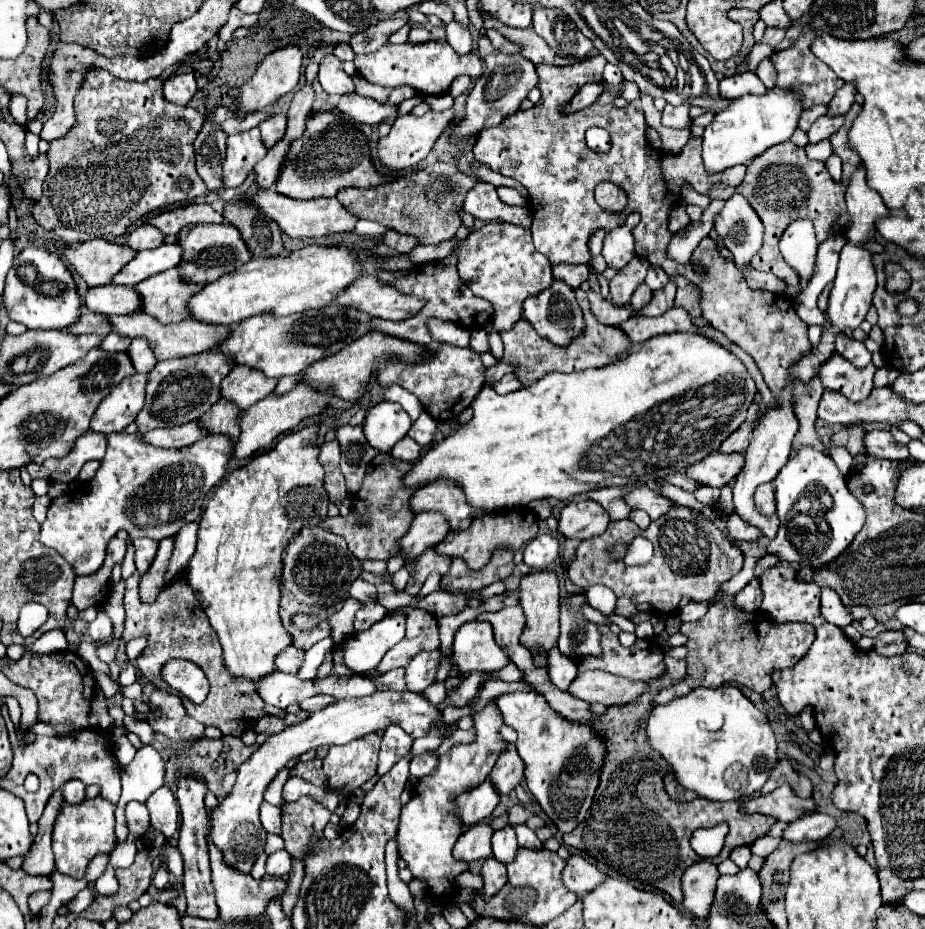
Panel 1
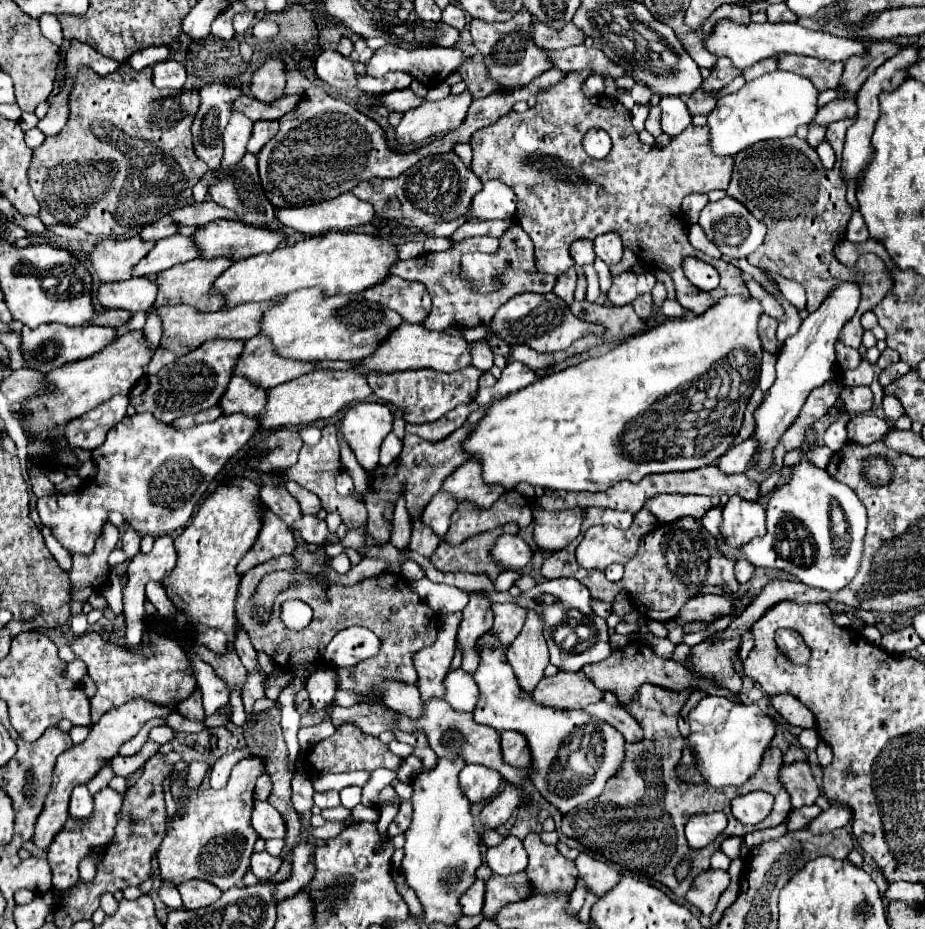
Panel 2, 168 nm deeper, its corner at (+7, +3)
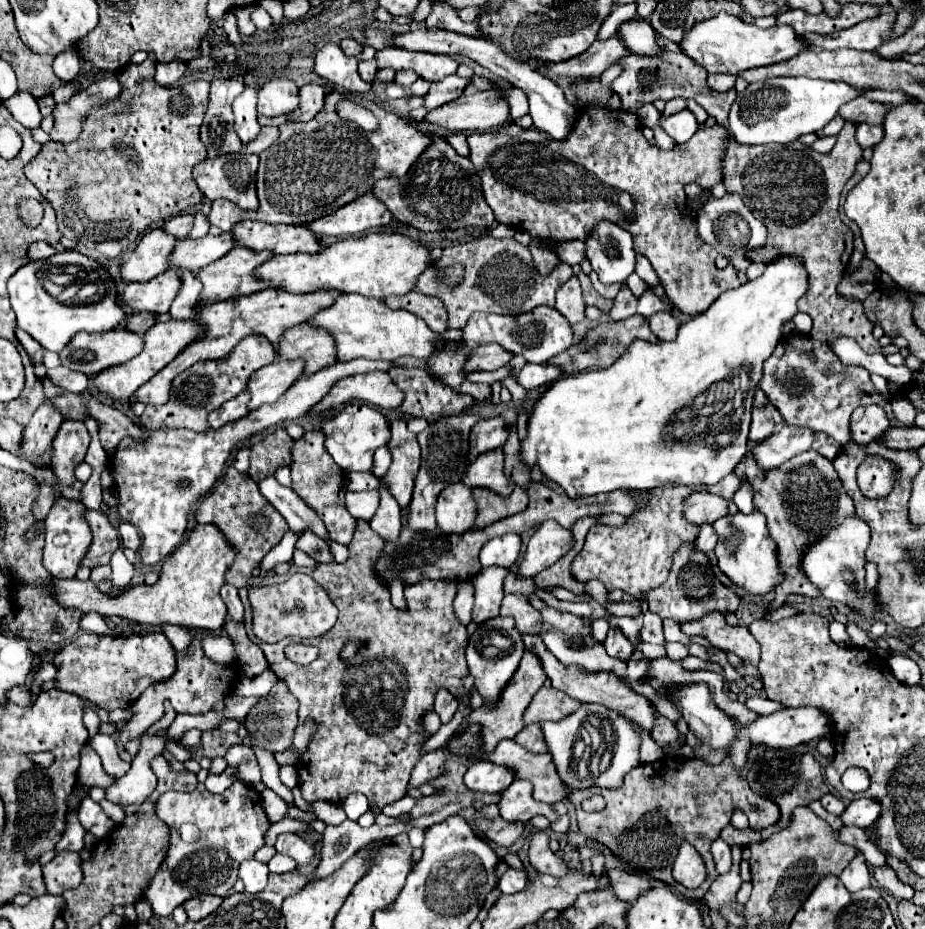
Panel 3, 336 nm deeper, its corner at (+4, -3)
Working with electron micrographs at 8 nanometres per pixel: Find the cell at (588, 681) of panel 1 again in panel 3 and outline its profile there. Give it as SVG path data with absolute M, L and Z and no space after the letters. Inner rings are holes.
M541 687L525 709L523 721L525 725L541 721L559 721L577 711L579 707L581 703L577 699L571 699L569 695L563 695L563 691L557 691L553 687Z

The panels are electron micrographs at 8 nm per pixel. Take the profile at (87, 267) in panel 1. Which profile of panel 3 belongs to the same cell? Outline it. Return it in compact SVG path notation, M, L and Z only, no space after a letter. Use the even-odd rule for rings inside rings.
M163 229L149 231L131 253L131 259L121 267L121 277L125 281L149 281L155 275L161 275L165 269L169 271L169 257L175 243L177 239L167 235Z

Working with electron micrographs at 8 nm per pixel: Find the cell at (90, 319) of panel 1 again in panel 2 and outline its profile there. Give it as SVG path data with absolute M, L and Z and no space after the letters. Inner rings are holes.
M112 309L112 311L102 311L102 313L98 313L90 323L92 323L92 325L102 325L102 327L114 327L114 329L118 329L118 327L122 327L130 317L132 317L132 313L128 313L128 311Z

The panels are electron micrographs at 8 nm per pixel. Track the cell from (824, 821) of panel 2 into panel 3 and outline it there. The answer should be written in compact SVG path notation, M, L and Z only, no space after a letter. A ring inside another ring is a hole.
M861 797L861 799L851 801L851 805L841 815L841 819L845 821L845 825L855 825L855 827L867 829L869 825L875 823L875 819L879 819L879 815L881 815L879 803L875 803L875 799Z

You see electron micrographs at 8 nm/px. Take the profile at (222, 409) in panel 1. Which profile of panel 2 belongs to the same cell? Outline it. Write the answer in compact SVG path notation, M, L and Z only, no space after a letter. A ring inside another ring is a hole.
M232 377L224 397L220 399L220 409L224 415L244 413L246 417L258 417L264 409L266 391L254 387L252 383L244 381L244 377Z

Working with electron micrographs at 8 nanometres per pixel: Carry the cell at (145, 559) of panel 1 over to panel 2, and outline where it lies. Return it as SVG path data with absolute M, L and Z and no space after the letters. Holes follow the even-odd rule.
M128 529L124 535L122 535L122 551L126 553L126 561L118 565L118 573L124 573L126 571L126 565L130 563L132 557L136 557L136 553L140 553L140 535L132 529Z

